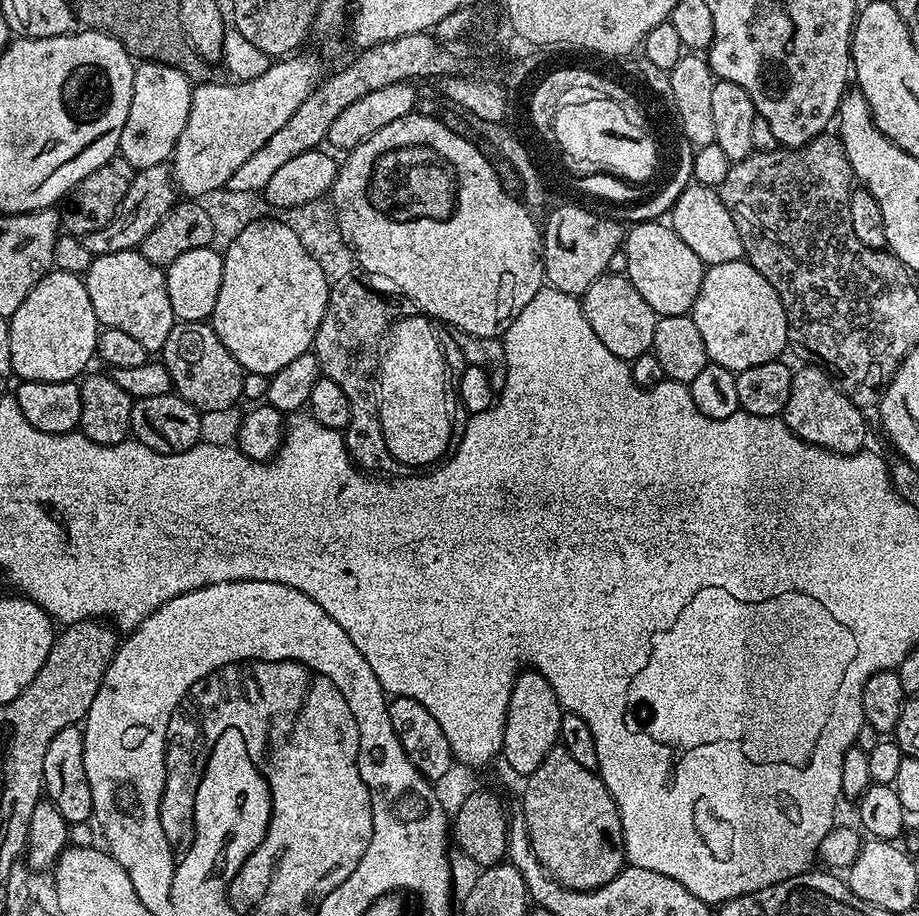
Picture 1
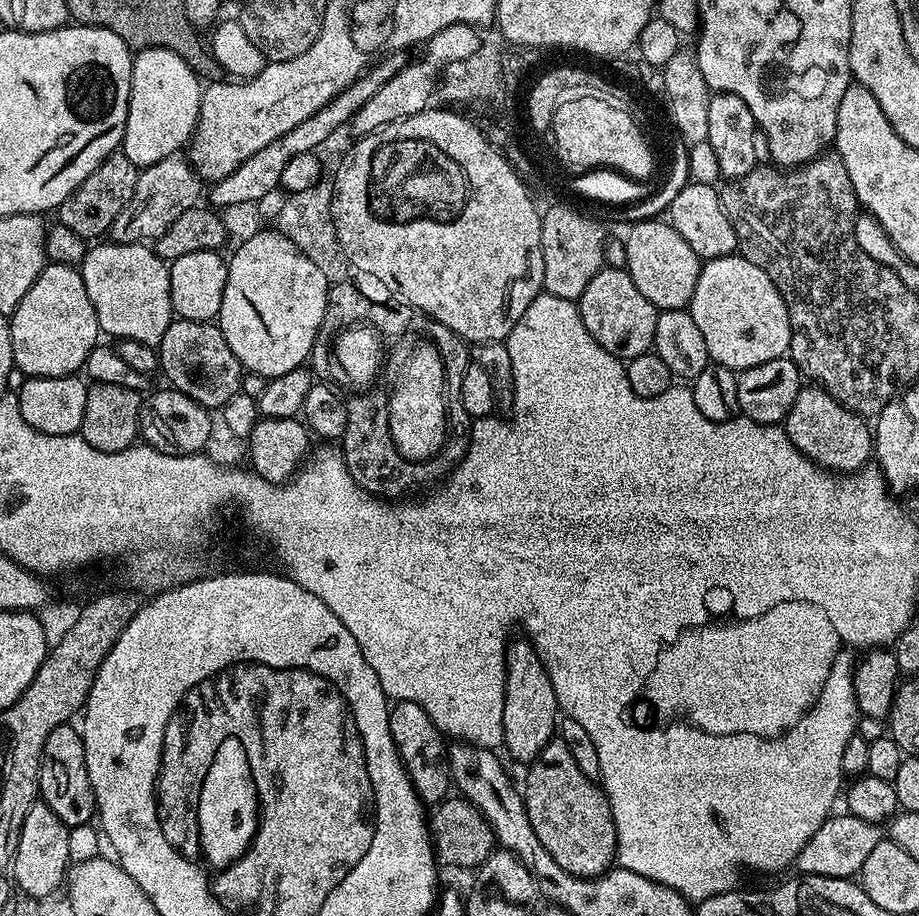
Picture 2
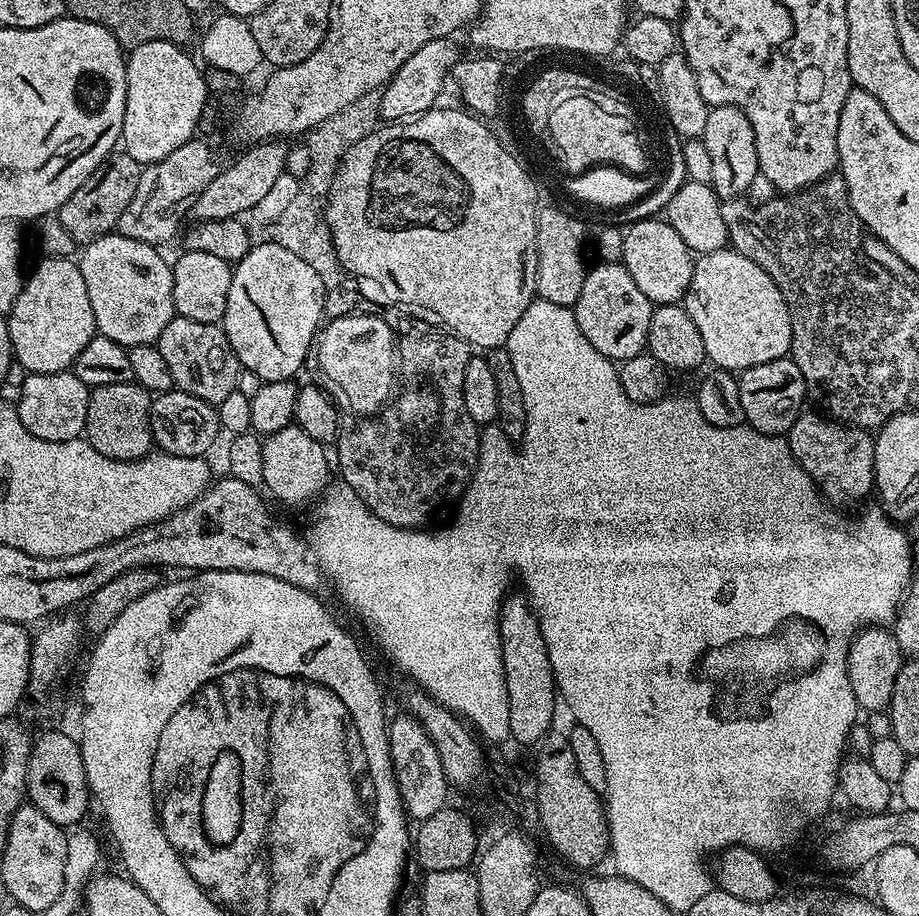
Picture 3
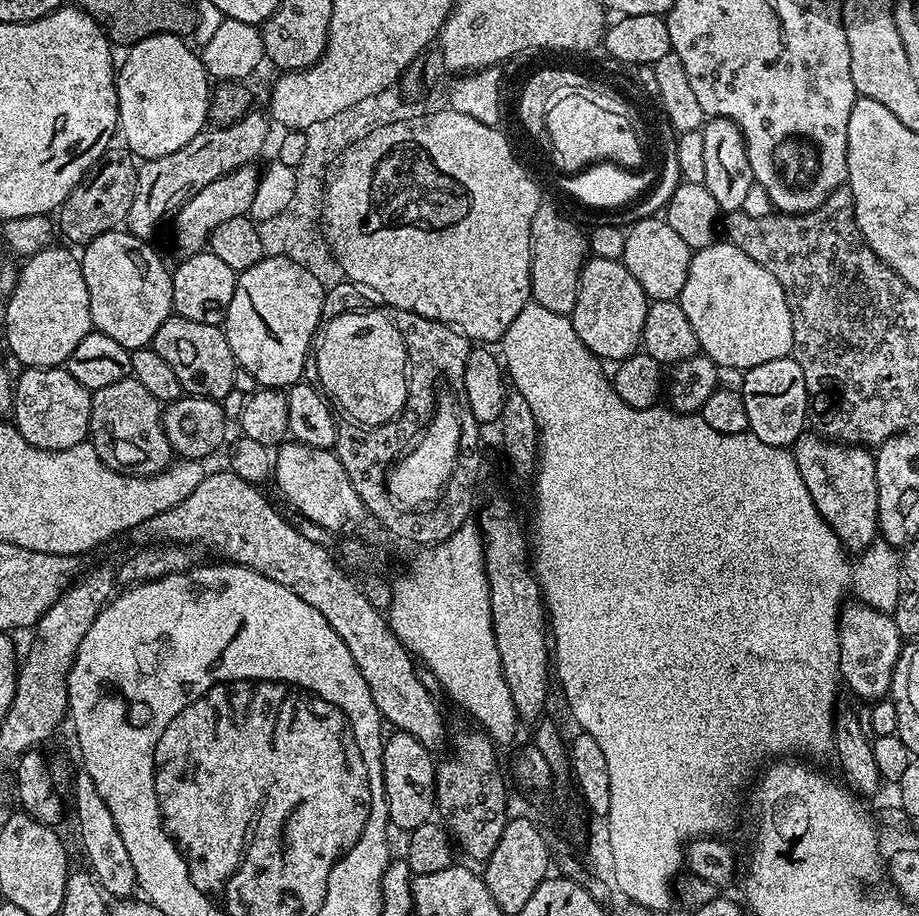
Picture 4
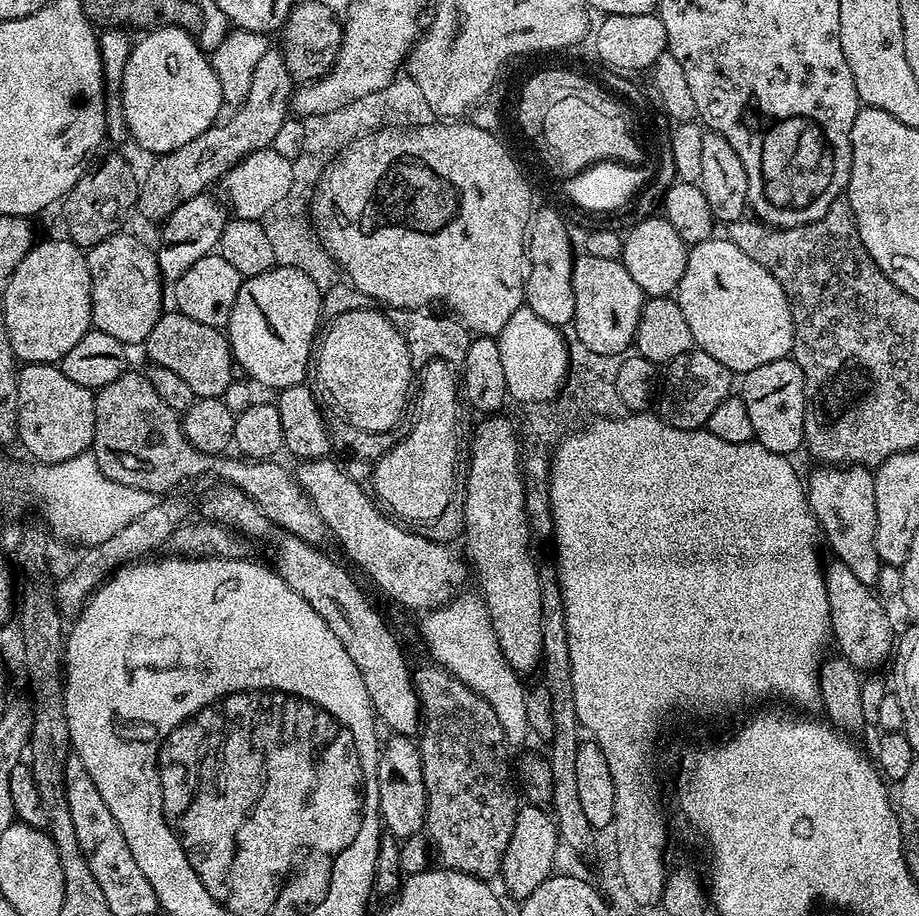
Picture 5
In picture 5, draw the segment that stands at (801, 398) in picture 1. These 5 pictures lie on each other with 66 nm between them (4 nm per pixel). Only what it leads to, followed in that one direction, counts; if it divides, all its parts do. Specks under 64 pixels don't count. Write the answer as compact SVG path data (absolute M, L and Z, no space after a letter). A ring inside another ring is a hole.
M816 466L806 476L808 505L826 544L832 547L831 555L846 562L858 577L858 582L875 585L880 578L881 563L874 534L878 526L878 506L874 502L875 475L864 466Z

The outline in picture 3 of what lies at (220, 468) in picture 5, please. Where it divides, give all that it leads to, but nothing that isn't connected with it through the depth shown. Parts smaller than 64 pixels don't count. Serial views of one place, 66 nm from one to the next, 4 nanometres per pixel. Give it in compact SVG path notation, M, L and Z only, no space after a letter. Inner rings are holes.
M138 383L98 386L88 393L86 426L83 435L98 454L115 460L141 460L153 451L150 430L150 406L152 396L147 388Z

